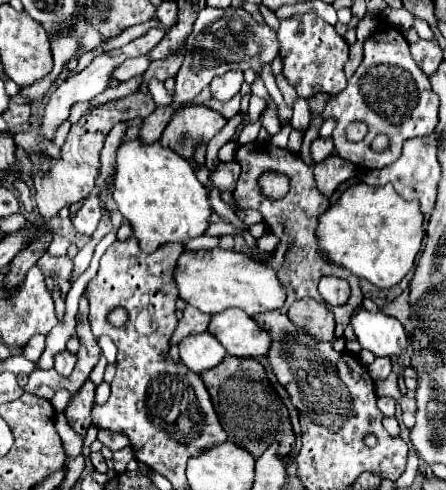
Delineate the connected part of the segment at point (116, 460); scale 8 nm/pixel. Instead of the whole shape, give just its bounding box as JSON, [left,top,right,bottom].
[113,447,135,473]

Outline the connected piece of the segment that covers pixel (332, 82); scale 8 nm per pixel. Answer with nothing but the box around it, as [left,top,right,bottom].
[277,11,349,97]

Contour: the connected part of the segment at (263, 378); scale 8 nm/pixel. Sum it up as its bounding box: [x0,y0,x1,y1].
[201,357,295,459]

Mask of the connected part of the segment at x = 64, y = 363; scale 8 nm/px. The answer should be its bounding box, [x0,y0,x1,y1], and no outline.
[55,351,77,377]

